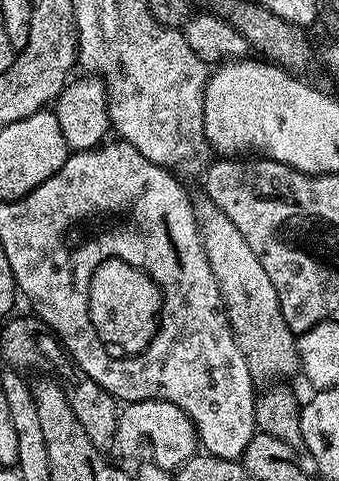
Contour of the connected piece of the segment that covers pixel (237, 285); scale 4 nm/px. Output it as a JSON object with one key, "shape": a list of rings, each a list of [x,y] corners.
{"shape":[[[202,197],[196,203],[198,232],[202,235],[202,244],[206,250],[208,265],[216,277],[216,285],[222,294],[222,305],[234,334],[236,345],[248,365],[250,375],[259,384],[273,384],[286,381],[289,375],[298,375],[298,341],[296,332],[288,329],[284,313],[280,309],[280,297],[276,297],[276,285],[268,278],[260,257],[252,253],[244,233],[232,225],[228,213],[224,213],[211,199]]]}

